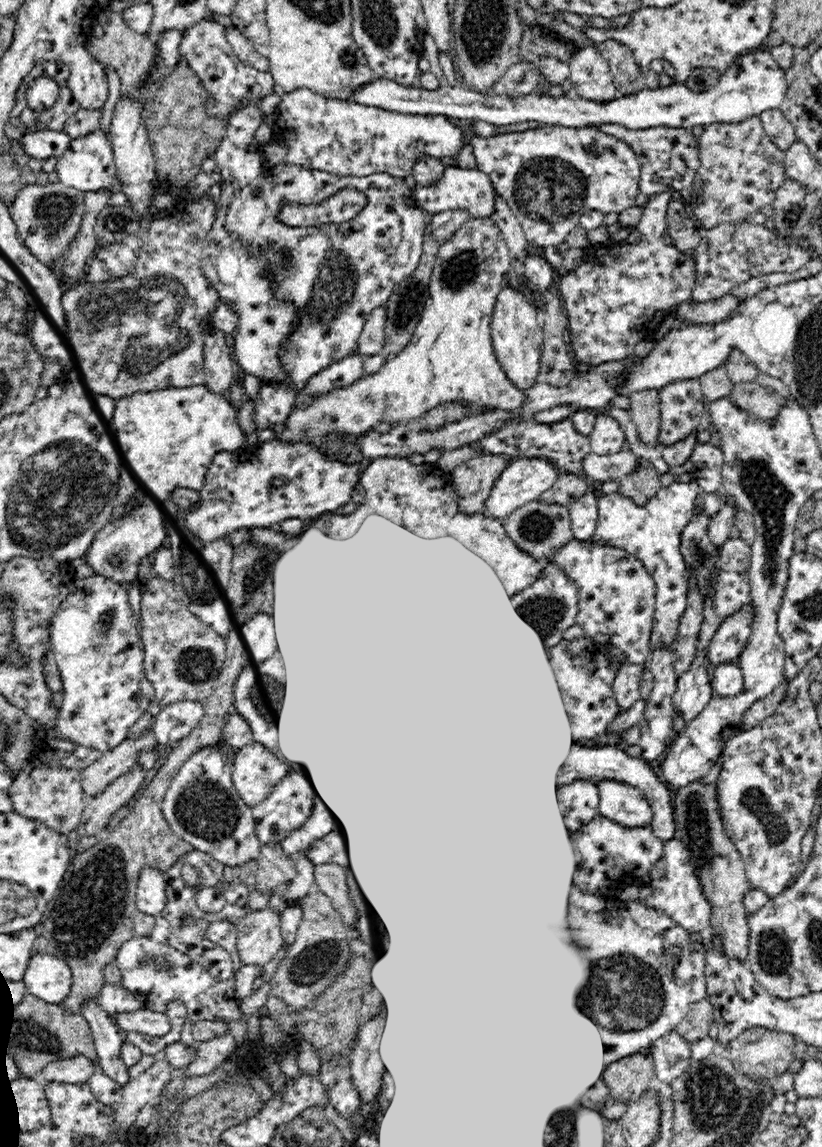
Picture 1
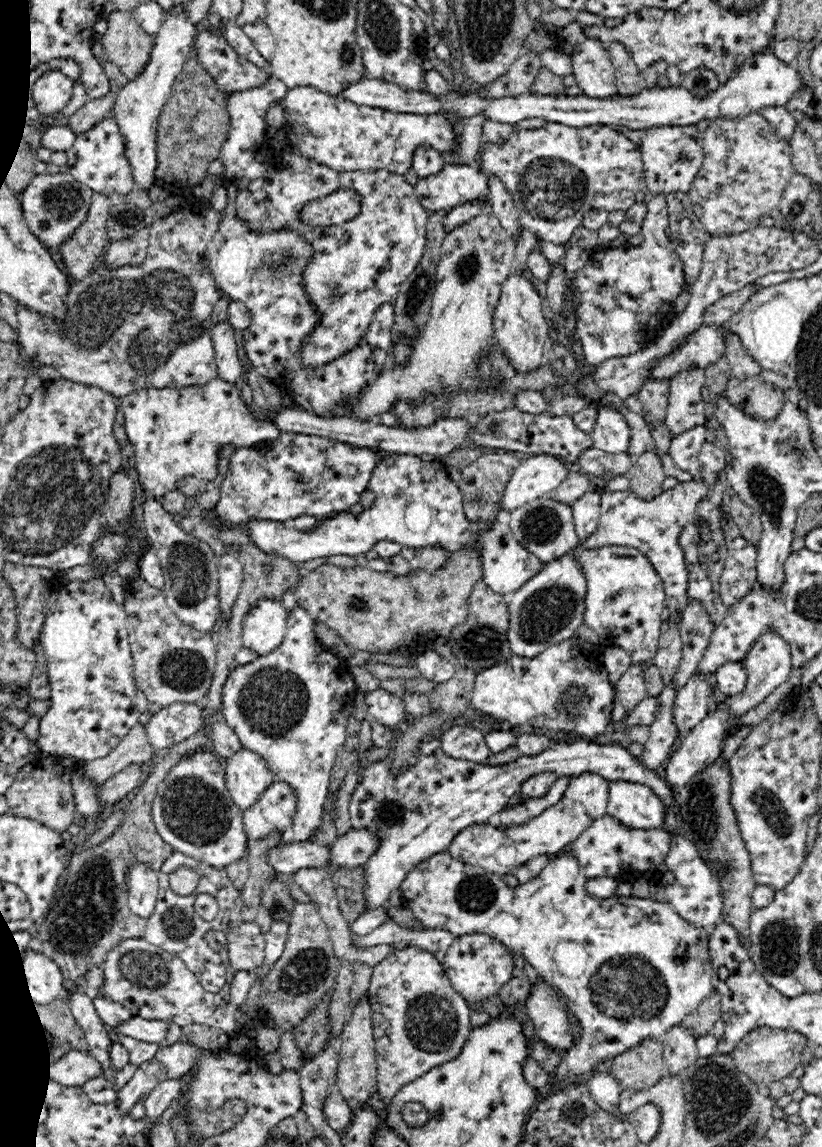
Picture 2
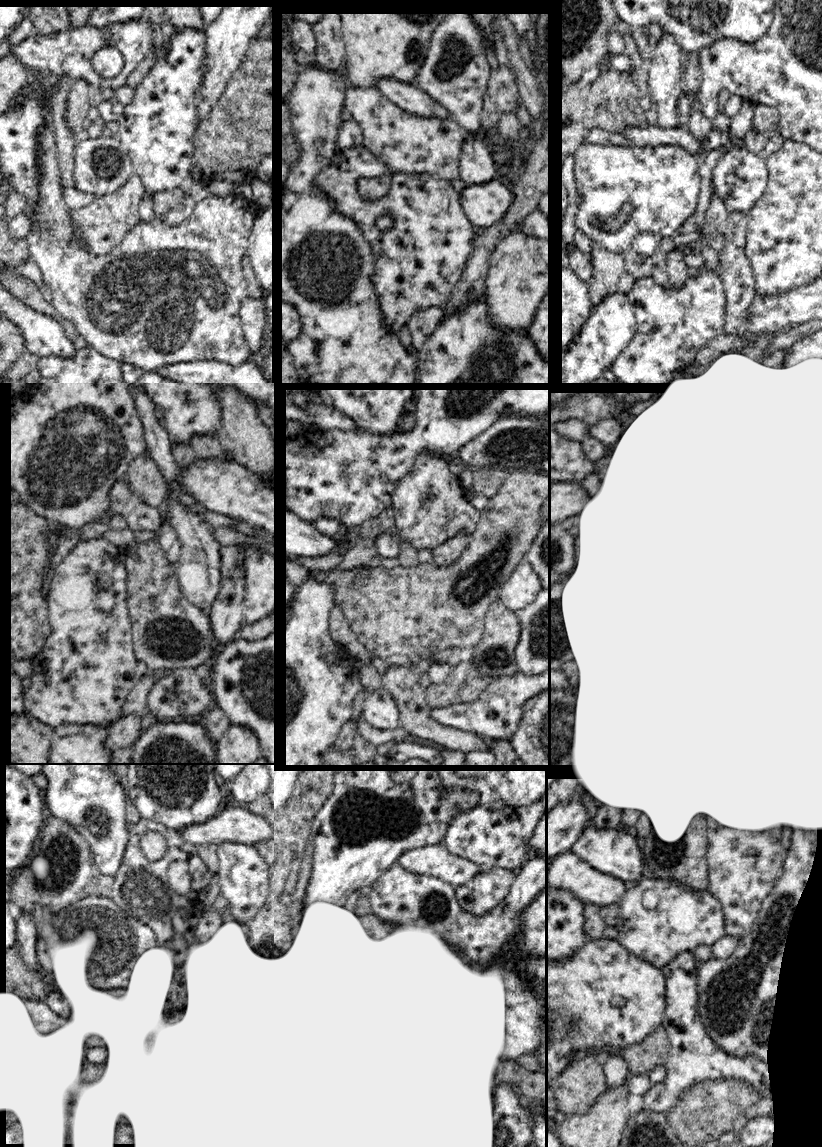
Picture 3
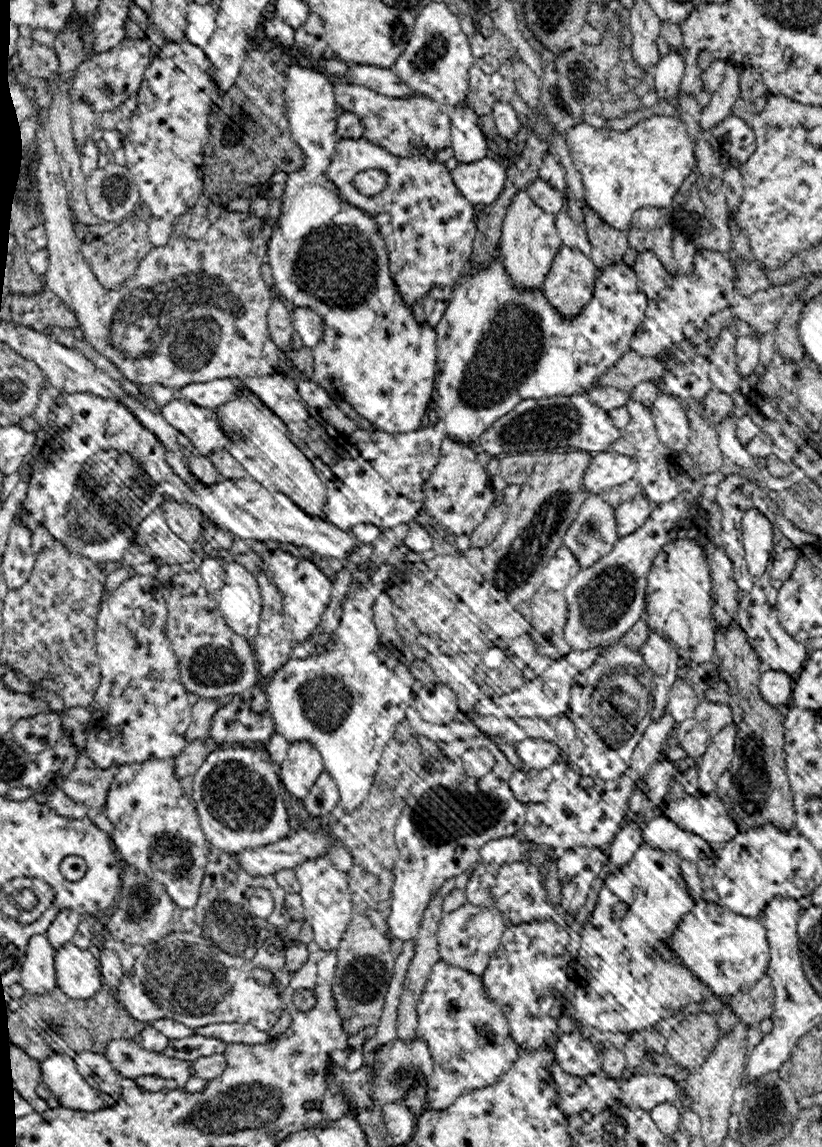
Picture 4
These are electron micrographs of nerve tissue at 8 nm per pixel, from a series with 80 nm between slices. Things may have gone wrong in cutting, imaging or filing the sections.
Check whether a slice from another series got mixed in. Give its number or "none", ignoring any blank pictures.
none

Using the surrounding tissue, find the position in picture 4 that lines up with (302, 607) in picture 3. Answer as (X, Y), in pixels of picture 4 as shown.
(345, 611)

